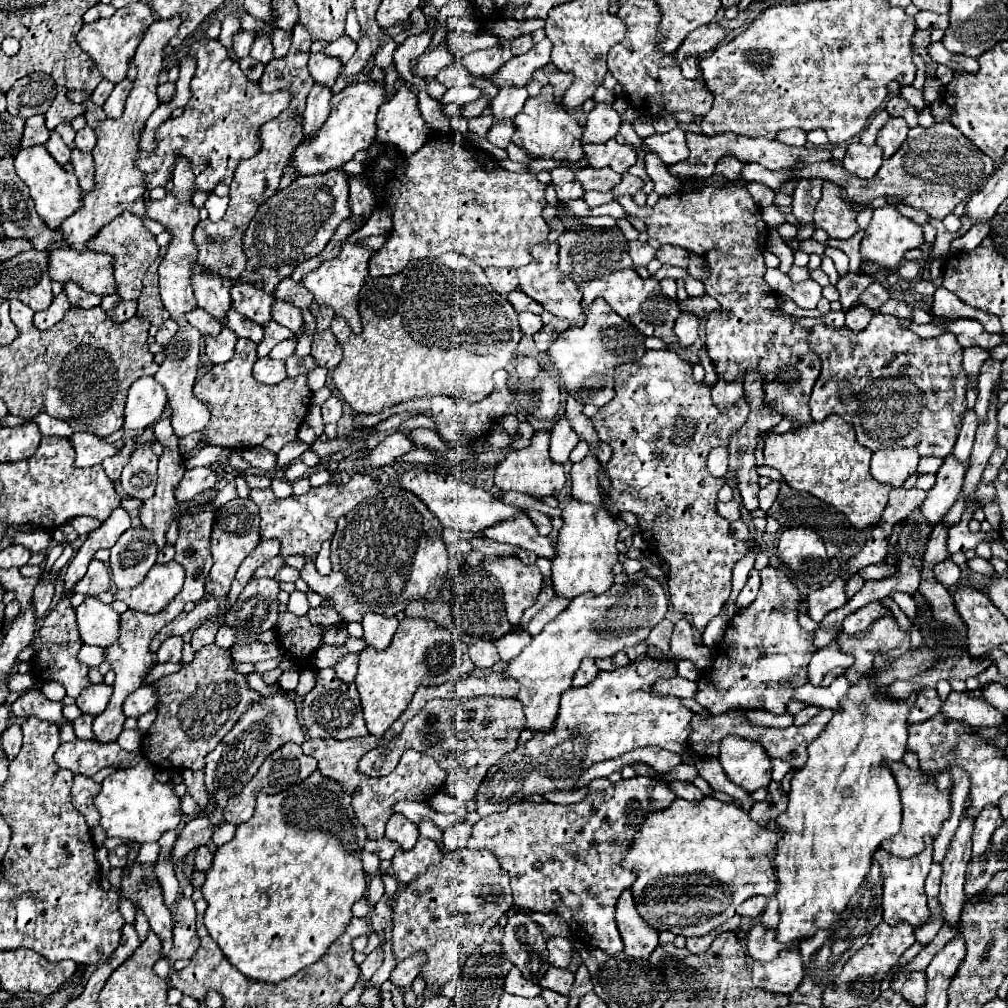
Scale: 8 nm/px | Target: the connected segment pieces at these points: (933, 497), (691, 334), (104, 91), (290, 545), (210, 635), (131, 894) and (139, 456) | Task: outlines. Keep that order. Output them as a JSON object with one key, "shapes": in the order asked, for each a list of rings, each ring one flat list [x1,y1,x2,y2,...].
{"shapes":[[[952,455,944,459,944,465,936,473,936,485,928,491,924,503,920,505,924,523,928,527,936,527,936,523,940,523,940,519,950,511,950,507,958,499,964,471,966,463,956,461]],[[680,313,674,325,674,333,682,347,692,347,698,337,698,319,690,313]],[[102,79,100,81,100,85,94,89,94,93,90,95,90,99,92,99,92,103,96,103,96,105,102,105,104,101,106,101,106,97,110,95,110,91,112,91,112,87,114,85,110,85,106,79]],[[356,473,350,477,350,481,344,483,326,483,320,487,312,487,306,495,296,497,290,495,286,499,278,499,272,489,252,489,250,499,260,509,260,537,262,539,280,539,282,551,280,555,308,555,316,557,320,551,320,545,328,539,332,539,336,531,336,523,342,515,352,511,360,501,372,497,378,493,378,479,370,473]],[[206,621,206,623,202,623,198,629,194,629,194,631,192,631,192,641,190,641,192,649,198,651,198,649,214,643,214,637,216,637,218,627,220,627,218,621]],[[134,863,130,875,122,879,122,895,144,911,150,921,150,929,162,941,160,955,166,957,172,949,172,913,164,905,154,867,140,867]],[[156,441,138,443,134,449,130,463,122,469,120,481,126,495,146,501,154,495,156,489,156,469,158,469,158,455,154,453]]]}

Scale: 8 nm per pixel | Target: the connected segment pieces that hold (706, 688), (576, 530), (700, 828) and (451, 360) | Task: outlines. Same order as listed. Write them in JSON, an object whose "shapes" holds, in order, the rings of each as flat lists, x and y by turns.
{"shapes":[[[764,567,760,571,760,591,758,597,744,609,740,609,724,635,724,641,716,647,714,651,714,665,712,669,708,669,702,677,698,679,698,689,694,699,706,707,706,711,712,715,720,715,730,711,746,711,746,709,762,709,762,711,770,711,770,713,784,713,786,703,792,699,792,691,794,687,798,687,800,683,808,681,806,675,806,667,814,655,814,645,812,645,812,633,804,631,798,625,798,607,800,607,800,593,796,589,796,585,786,577,786,573,782,569,776,567]],[[574,499,562,511,562,521,564,521,564,527,560,529,558,551,556,551,556,557,552,559,554,593,570,601,582,593,600,595,608,591,614,585,612,565,618,563,616,537,620,529,616,521,608,515,604,507,594,507,594,505,590,507]],[[704,797,702,803,676,799,666,811,650,813,638,827,622,867,636,873,632,895,640,917,656,931,672,931,684,937,702,937,736,915,736,907,752,895,770,897,776,891,774,851,780,833,750,821,748,813,734,803]],[[454,253,442,255,432,263,422,261,418,267,406,267,392,277,368,277,360,289,358,311,362,317,362,333,352,333,347,321,338,315,334,316,330,326,343,351,340,365,332,371,332,381,342,399,350,403,356,413,380,413,398,403,426,395,448,395,478,403,492,393,492,373,510,363,522,337,518,313,508,299,490,287,478,265,468,263,466,257]]]}

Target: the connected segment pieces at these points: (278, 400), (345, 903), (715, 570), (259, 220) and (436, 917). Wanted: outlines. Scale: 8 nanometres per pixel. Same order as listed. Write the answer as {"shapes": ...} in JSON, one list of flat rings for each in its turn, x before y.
{"shapes":[[[238,339,236,343,236,351,234,357,226,363,218,363,214,365,202,379,196,381,194,385,194,395,206,403,206,407,210,407,210,423,208,427,204,427,202,431,196,431,194,435,186,435,180,439,180,453,186,459,186,455,190,455,192,451,196,451,196,447,206,439,208,443,214,445,222,445,222,447,232,447,232,449,244,449,244,447,266,447,272,453,278,453,288,441,296,439,298,427,304,421,308,407,310,407,310,397,312,391,306,385,306,375,300,377,286,377,282,383,278,385,262,385,252,377,252,365,256,363,256,343,250,343,250,339]],[[314,771,302,783,292,785,290,789,286,789,278,795,260,793,256,797,256,809,254,809,252,819,238,825,238,831,230,843,218,847,218,851,214,853,214,859,212,859,212,867,206,871,206,883,202,885,202,895,208,903,208,909,204,913,204,925,210,933,210,937,218,943,218,947,228,957,228,961,232,965,236,965,248,979,256,979,256,981,264,981,264,983,280,983,280,981,296,975,304,967,316,963,328,951,328,947,342,935,342,931,348,927,348,923,352,919,352,905,358,899,362,899,366,893,366,873,364,873,362,861,360,861,364,841,366,841,366,829,354,817,354,811,350,807,350,795,346,791,342,791,342,787,336,781,322,777,318,771]],[[648,349,646,355,638,363,624,363,614,369,614,399,608,401,598,413,592,417,594,429,598,437,614,449,612,459,604,465,612,479,610,487,610,503,604,507,618,515,620,511,632,511,638,517,640,535,644,537,648,551,662,559,668,565,668,597,674,611,688,615,692,625,702,633,710,619,714,619,732,589,732,569,734,565,750,553,754,541,734,539,728,533,730,523,722,519,714,503,718,499,720,487,730,479,730,473,724,479,716,479,710,475,706,467,706,457,710,449,726,445,732,431,736,431,748,417,748,403,742,397,730,411,720,413,712,399,706,383,694,383,692,367,680,355,660,349]],[[342,169,294,179,286,189,266,199,250,221,242,245,246,251,246,269,236,281,272,293,284,277,290,277,298,263,318,255,334,235,338,223,348,217,348,181]],[[444,851,436,865,402,887,394,899,394,955,402,961,416,951,426,951,428,961,420,973,428,987,442,989,484,943,490,929,510,907,512,893,508,877,502,873,502,867,498,867,498,859,494,859,492,851]]]}

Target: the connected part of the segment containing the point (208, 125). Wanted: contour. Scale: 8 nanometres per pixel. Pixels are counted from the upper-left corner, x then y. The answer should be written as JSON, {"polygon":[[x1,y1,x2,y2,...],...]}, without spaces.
{"polygon":[[198,39,190,45,188,55,196,61,196,71,190,81,192,99,180,117,170,117,156,129,156,151,142,153,142,157,138,157,138,167,146,175,148,189,166,185,166,181,172,177,174,155,178,153,192,161,198,191,212,191,218,183,230,185,238,163,254,157,254,153,260,149,260,125,278,117,278,113,286,109,288,101,292,99,288,91,264,93,258,83,248,81,218,39]]}

